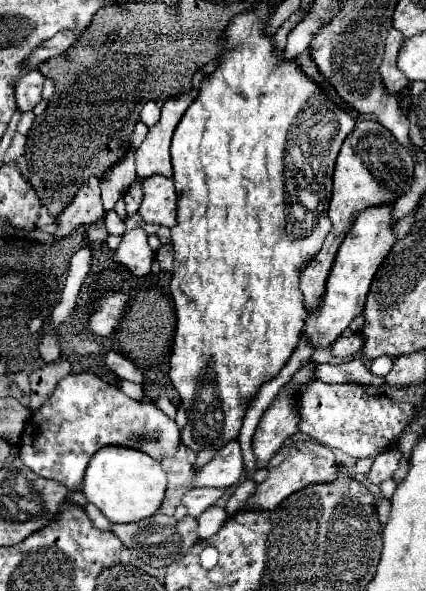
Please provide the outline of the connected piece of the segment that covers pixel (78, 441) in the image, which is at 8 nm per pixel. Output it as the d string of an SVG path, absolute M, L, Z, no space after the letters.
M82 372L82 374L68 374L64 376L54 394L36 410L32 412L30 420L24 426L20 446L18 446L18 458L20 462L30 468L34 474L60 482L68 490L78 488L84 478L84 470L92 458L92 454L106 446L106 444L122 444L122 446L134 446L148 456L162 460L164 456L172 456L180 440L180 430L174 420L170 420L160 408L154 404L140 404L138 400L128 398L118 390L118 386L112 386L104 380L100 380L96 374Z

